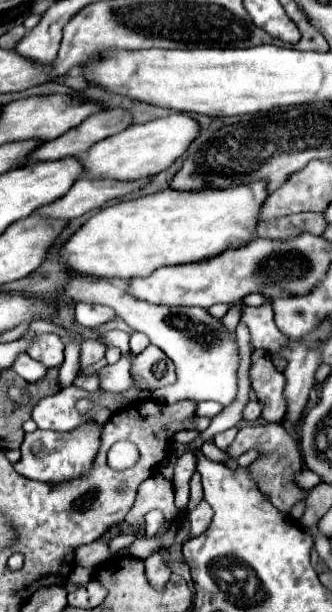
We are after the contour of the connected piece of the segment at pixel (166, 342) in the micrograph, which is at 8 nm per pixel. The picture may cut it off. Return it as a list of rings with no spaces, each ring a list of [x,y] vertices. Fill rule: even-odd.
[[[72,276],[66,288],[66,296],[76,302],[110,306],[132,330],[144,332],[154,346],[158,346],[176,364],[176,382],[172,386],[152,392],[152,398],[160,404],[176,404],[182,400],[202,402],[214,400],[222,406],[234,402],[238,392],[238,368],[240,350],[236,336],[222,324],[222,320],[210,316],[198,306],[154,306],[130,296],[120,284],[108,280],[90,280],[84,276]]]

